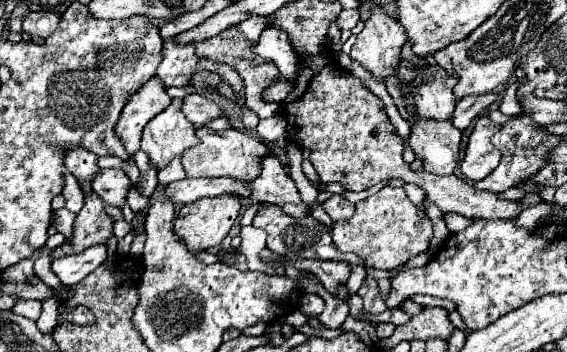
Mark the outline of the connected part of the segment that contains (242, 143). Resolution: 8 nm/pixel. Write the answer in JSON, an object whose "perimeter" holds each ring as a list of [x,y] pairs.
{"perimeter":[[[198,128],[196,136],[200,138],[200,142],[194,148],[186,150],[182,156],[182,166],[186,170],[186,176],[190,178],[228,176],[228,178],[236,178],[238,182],[250,182],[260,174],[260,160],[270,154],[264,142],[234,128],[218,130],[218,132],[208,128]]]}

